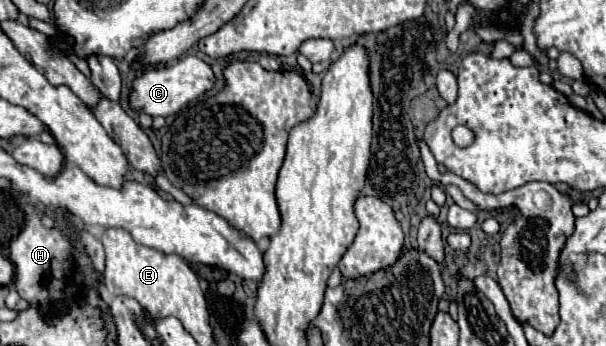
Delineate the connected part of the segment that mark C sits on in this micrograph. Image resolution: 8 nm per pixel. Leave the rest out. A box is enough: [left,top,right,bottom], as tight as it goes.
[128,55,214,117]

